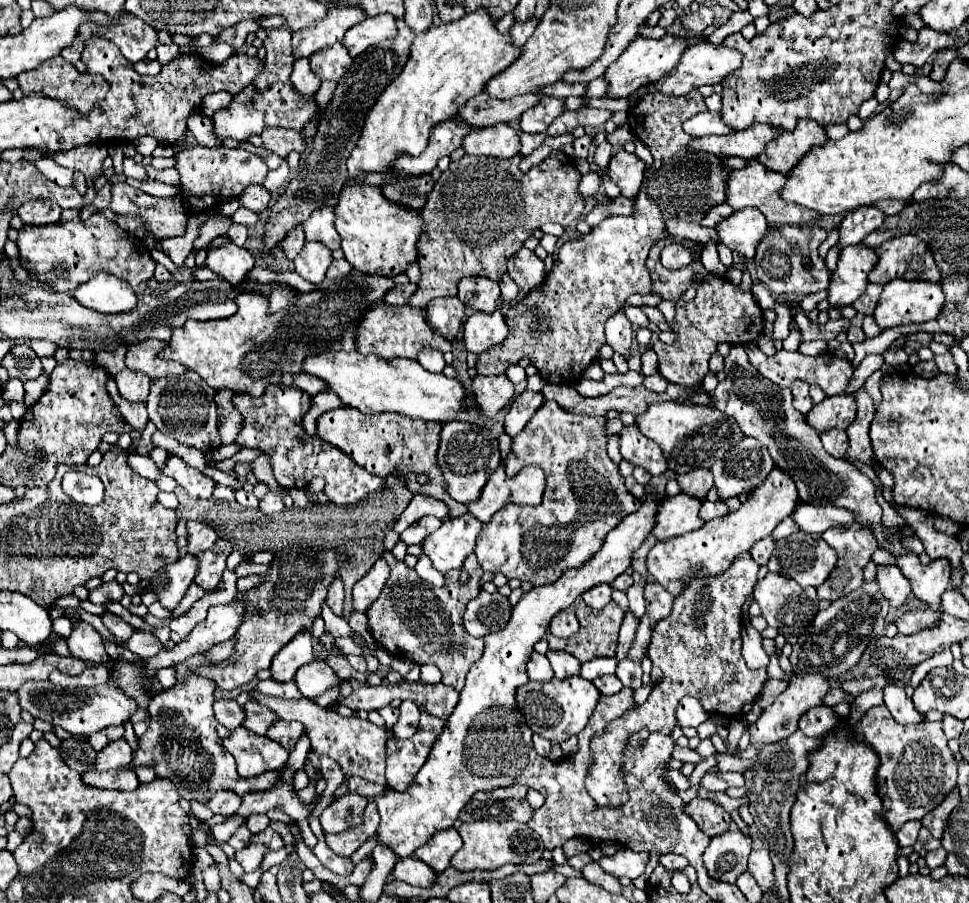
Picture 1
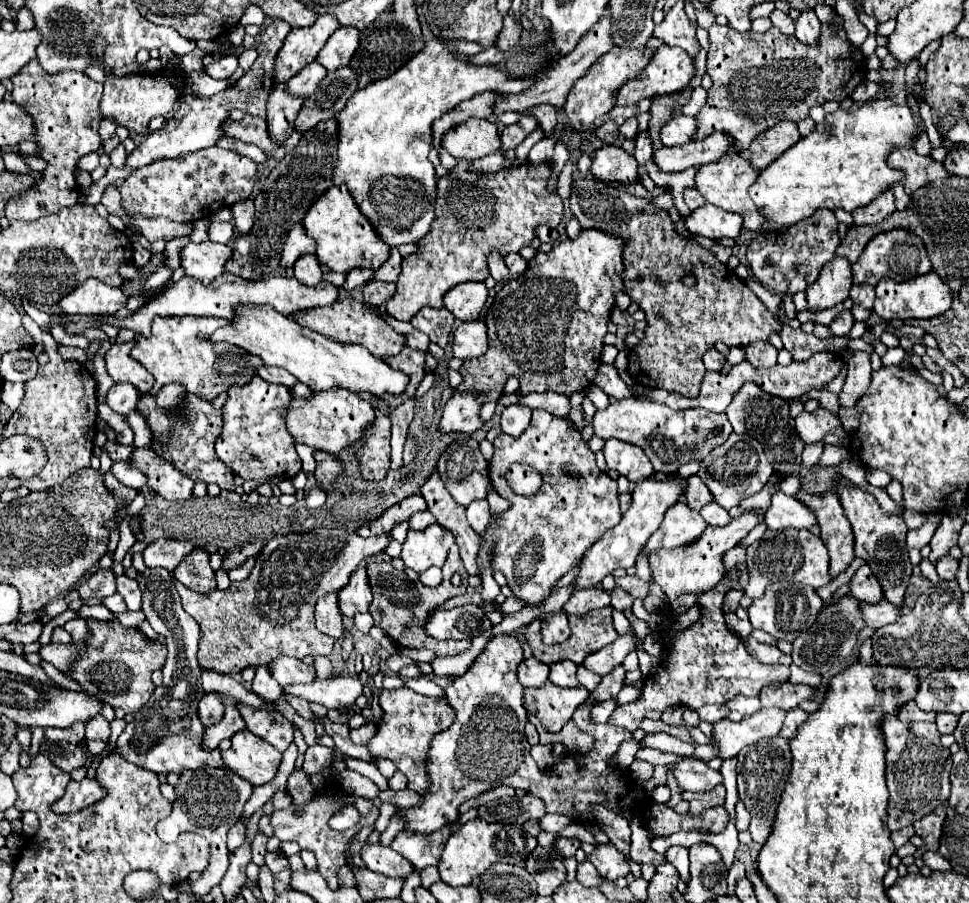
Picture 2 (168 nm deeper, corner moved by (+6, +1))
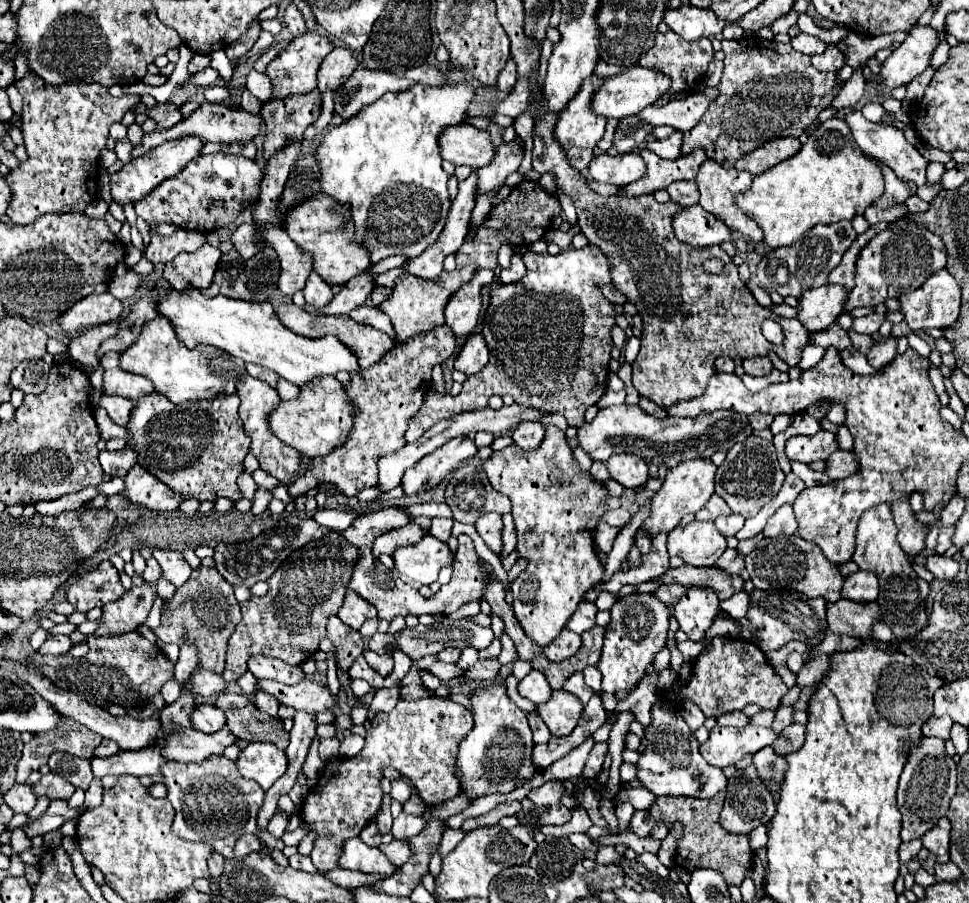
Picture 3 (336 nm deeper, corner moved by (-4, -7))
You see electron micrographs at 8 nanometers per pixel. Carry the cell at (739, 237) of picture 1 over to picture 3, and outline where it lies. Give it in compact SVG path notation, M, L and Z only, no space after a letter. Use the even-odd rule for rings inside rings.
M699 204L683 208L673 216L673 232L681 242L691 246L711 246L731 240L731 230Z

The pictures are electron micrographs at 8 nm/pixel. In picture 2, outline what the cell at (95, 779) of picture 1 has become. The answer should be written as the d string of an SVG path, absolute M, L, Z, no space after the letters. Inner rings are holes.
M85 778L81 782L71 780L67 784L65 796L61 800L57 800L57 804L53 804L53 812L55 814L71 814L71 812L79 812L89 804L99 802L101 798L105 798L107 788L99 784L97 778Z

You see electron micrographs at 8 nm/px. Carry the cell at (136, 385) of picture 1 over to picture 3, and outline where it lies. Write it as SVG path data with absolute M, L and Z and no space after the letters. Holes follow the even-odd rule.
M101 398L99 406L103 406L109 414L109 418L119 424L119 426L125 426L127 424L127 418L131 414L131 406L133 402L127 402L127 398Z

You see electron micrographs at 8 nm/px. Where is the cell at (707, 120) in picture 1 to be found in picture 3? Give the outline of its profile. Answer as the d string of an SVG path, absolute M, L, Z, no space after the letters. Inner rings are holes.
M675 132L665 140L647 140L645 148L665 160L677 160L681 156L681 132Z

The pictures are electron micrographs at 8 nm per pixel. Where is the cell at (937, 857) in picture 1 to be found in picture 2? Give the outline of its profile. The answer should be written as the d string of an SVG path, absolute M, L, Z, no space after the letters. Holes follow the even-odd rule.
M925 852L923 854L923 862L925 862L925 866L929 866L931 870L939 870L939 872L947 872L947 870L951 870L951 864L939 854L939 852Z

